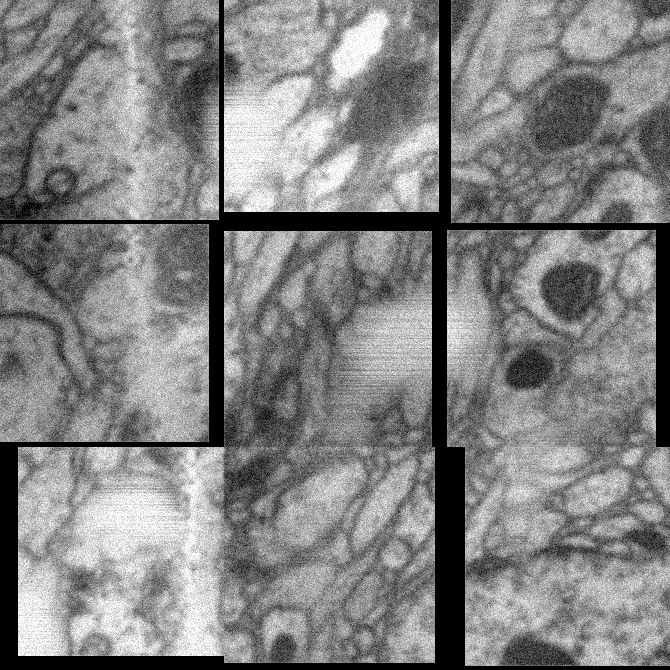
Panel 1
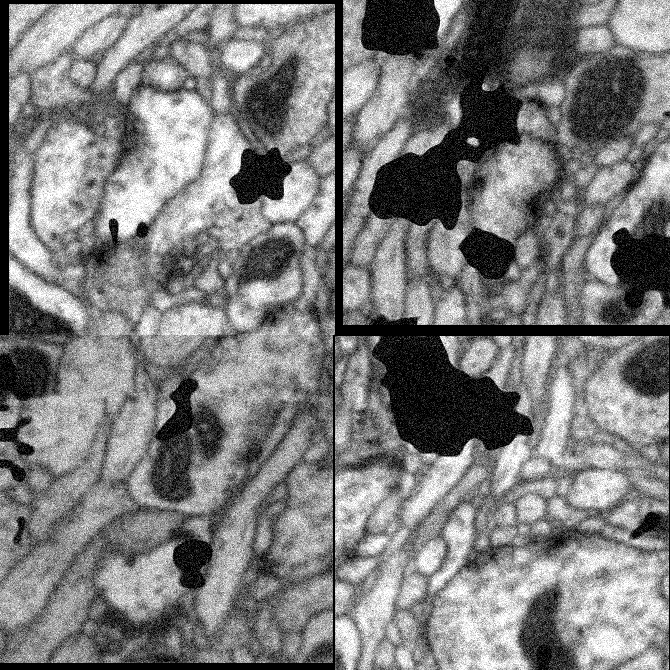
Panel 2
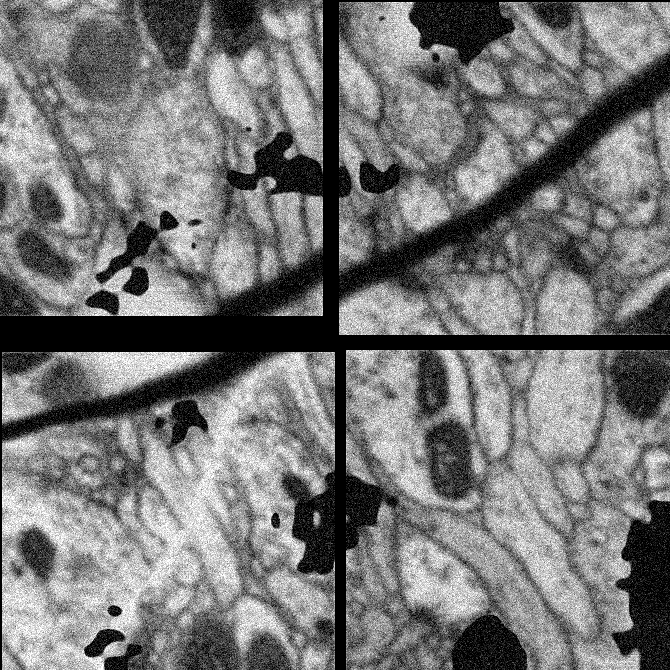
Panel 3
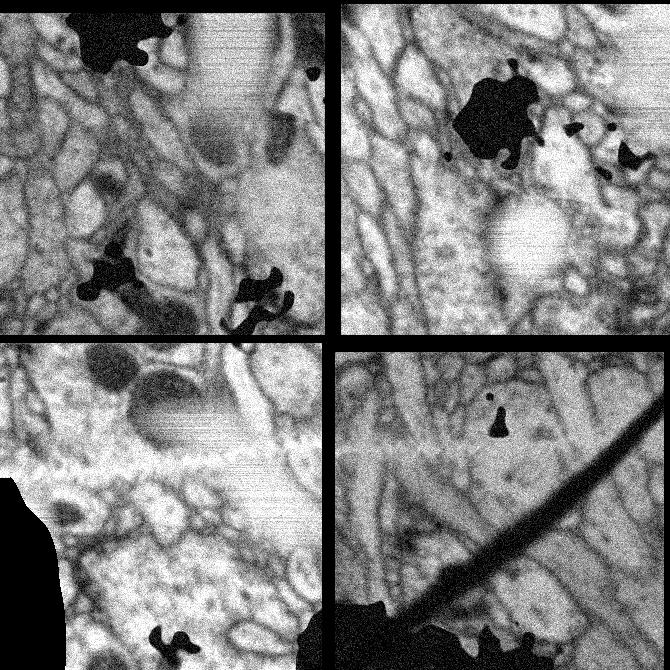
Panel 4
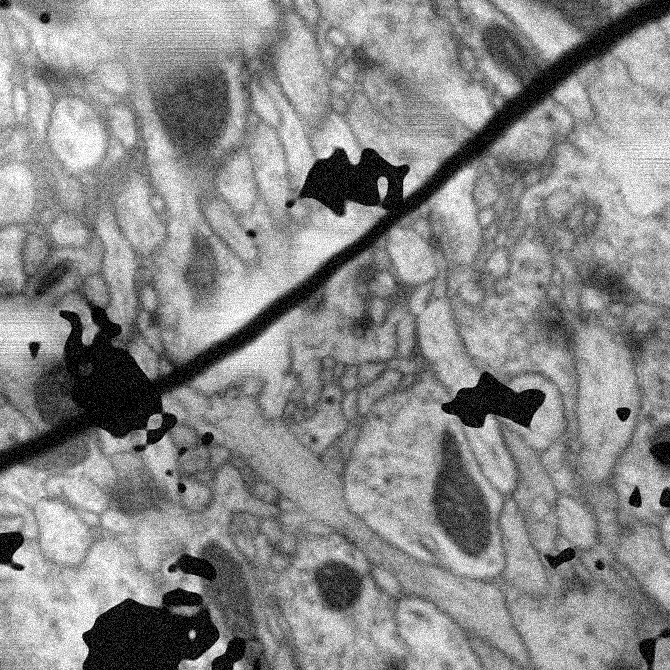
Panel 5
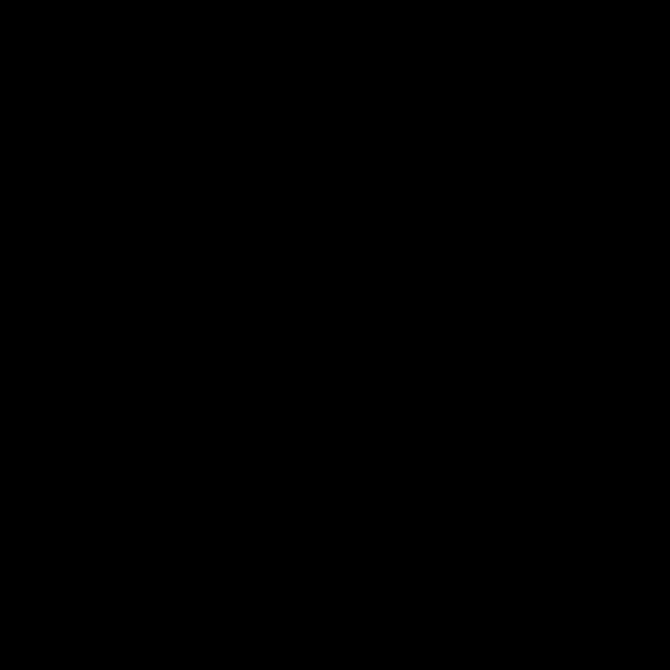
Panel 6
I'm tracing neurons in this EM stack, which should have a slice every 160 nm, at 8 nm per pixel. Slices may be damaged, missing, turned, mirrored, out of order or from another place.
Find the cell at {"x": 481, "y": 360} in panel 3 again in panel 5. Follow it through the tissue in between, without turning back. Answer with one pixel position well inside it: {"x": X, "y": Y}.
{"x": 439, "y": 342}

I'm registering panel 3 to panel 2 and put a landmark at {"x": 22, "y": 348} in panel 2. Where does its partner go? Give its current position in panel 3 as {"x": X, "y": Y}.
{"x": 648, "y": 374}

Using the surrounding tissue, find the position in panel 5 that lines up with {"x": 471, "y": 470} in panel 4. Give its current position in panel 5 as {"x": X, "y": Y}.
{"x": 351, "y": 471}

